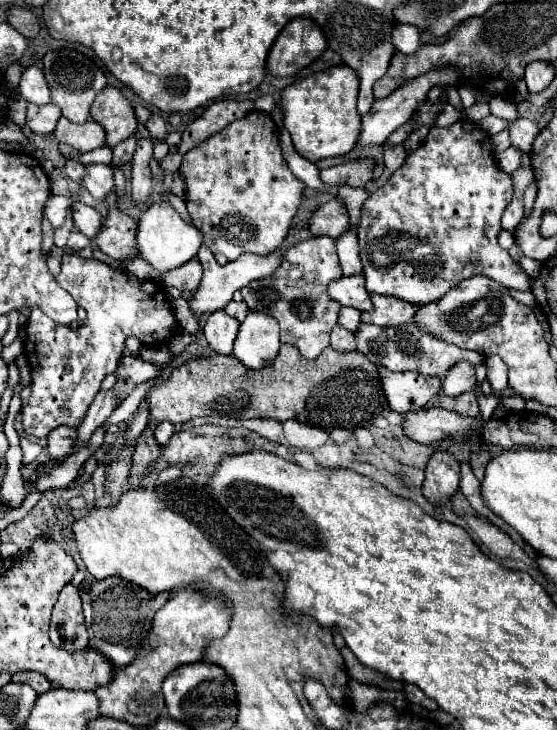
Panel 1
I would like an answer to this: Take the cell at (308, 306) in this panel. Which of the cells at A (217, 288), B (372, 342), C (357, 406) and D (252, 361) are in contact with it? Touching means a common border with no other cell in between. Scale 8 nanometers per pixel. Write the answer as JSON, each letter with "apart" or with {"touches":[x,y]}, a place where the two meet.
{"A":{"touches":[266,276]},"B":"apart","C":{"touches":[300,351]},"D":{"touches":[274,318]}}

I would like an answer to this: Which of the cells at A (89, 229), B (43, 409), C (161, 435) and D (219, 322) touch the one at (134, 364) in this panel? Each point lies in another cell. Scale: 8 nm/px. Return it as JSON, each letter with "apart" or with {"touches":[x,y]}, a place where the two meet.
{"A":"apart","B":{"touches":[117,363]},"C":"apart","D":"apart"}

